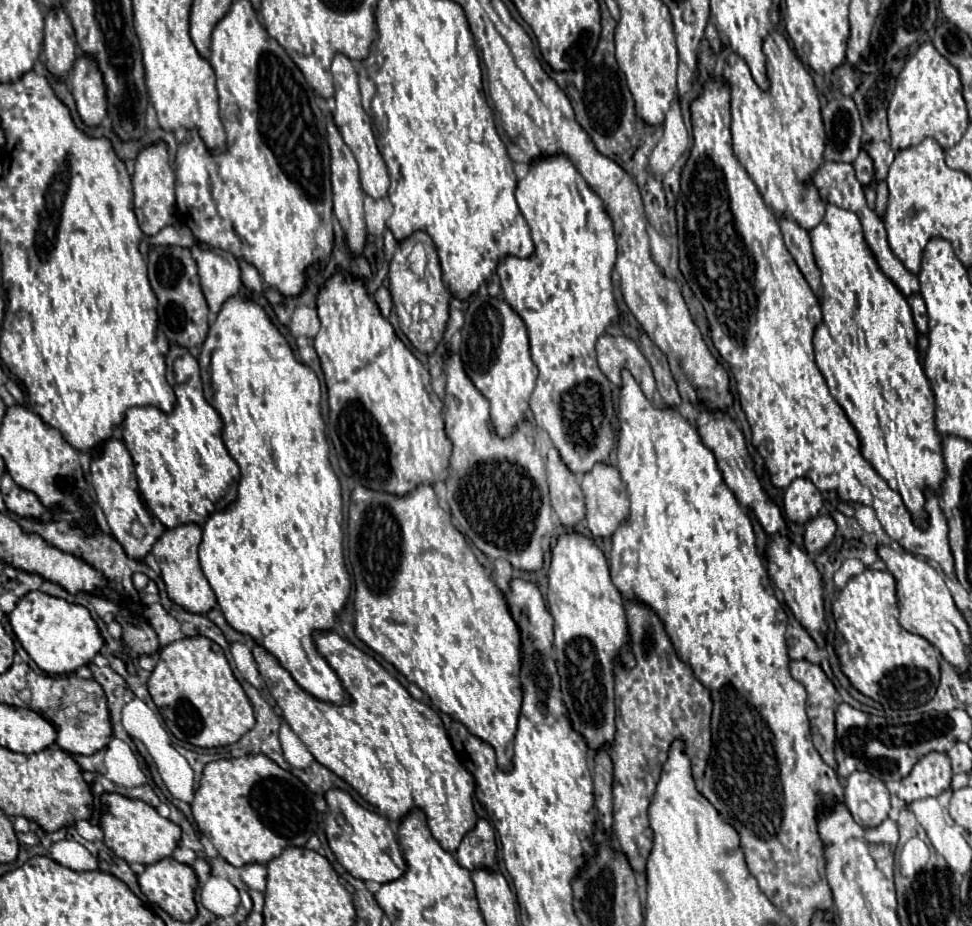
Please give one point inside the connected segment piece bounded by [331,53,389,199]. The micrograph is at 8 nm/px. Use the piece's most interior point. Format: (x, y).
(355, 126)

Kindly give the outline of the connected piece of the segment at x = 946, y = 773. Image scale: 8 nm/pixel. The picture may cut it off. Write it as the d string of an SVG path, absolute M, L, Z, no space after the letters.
M927 753L923 761L917 761L907 777L901 781L899 797L905 803L937 797L951 785L951 761L945 753Z

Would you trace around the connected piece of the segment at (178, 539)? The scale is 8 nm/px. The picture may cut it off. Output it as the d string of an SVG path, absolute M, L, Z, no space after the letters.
M187 523L173 529L165 529L163 535L155 541L151 553L155 555L161 567L161 577L167 585L167 593L171 593L169 599L191 613L209 613L217 605L217 599L215 593L209 589L209 581L205 579L199 565L197 557L199 543L201 543L201 527L197 523Z

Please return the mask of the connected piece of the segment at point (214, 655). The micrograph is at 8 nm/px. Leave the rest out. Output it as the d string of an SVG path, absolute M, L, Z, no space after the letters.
M203 635L165 645L159 651L159 661L147 681L147 689L169 731L195 747L231 745L255 725L251 701L235 679L223 649Z

